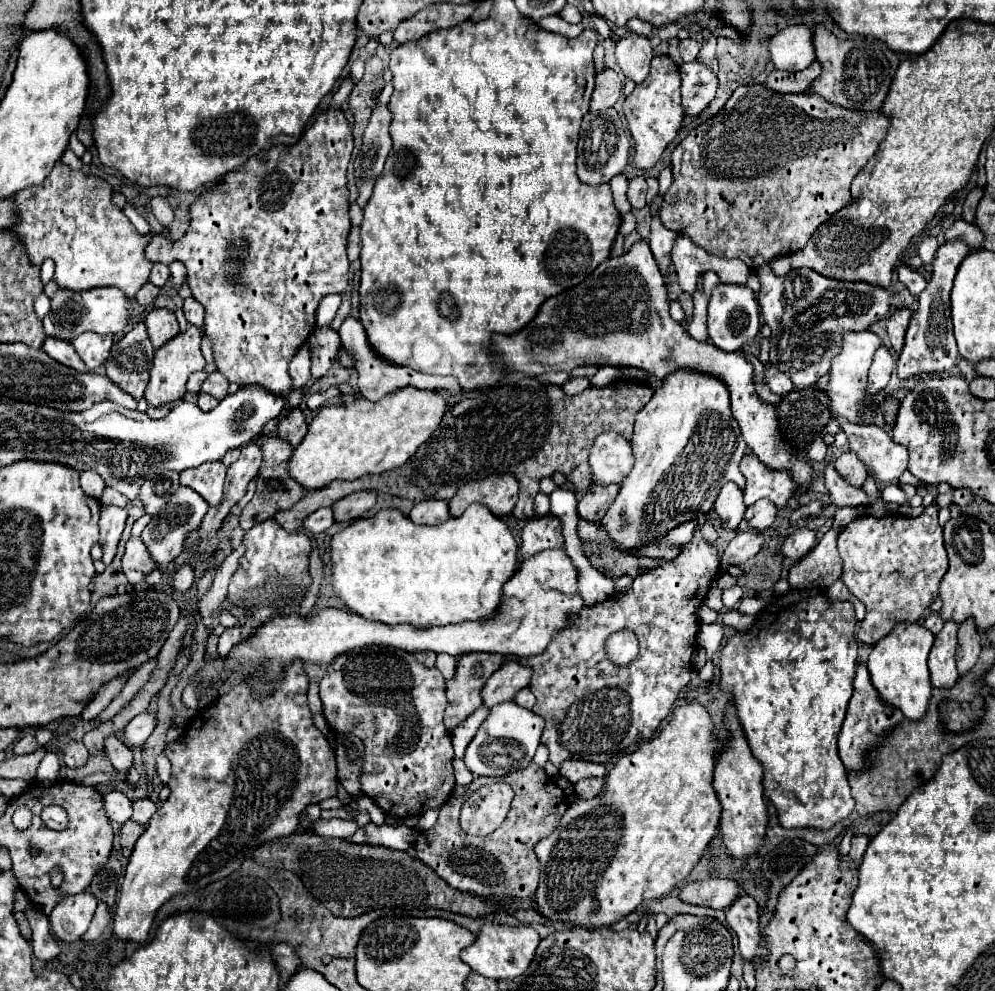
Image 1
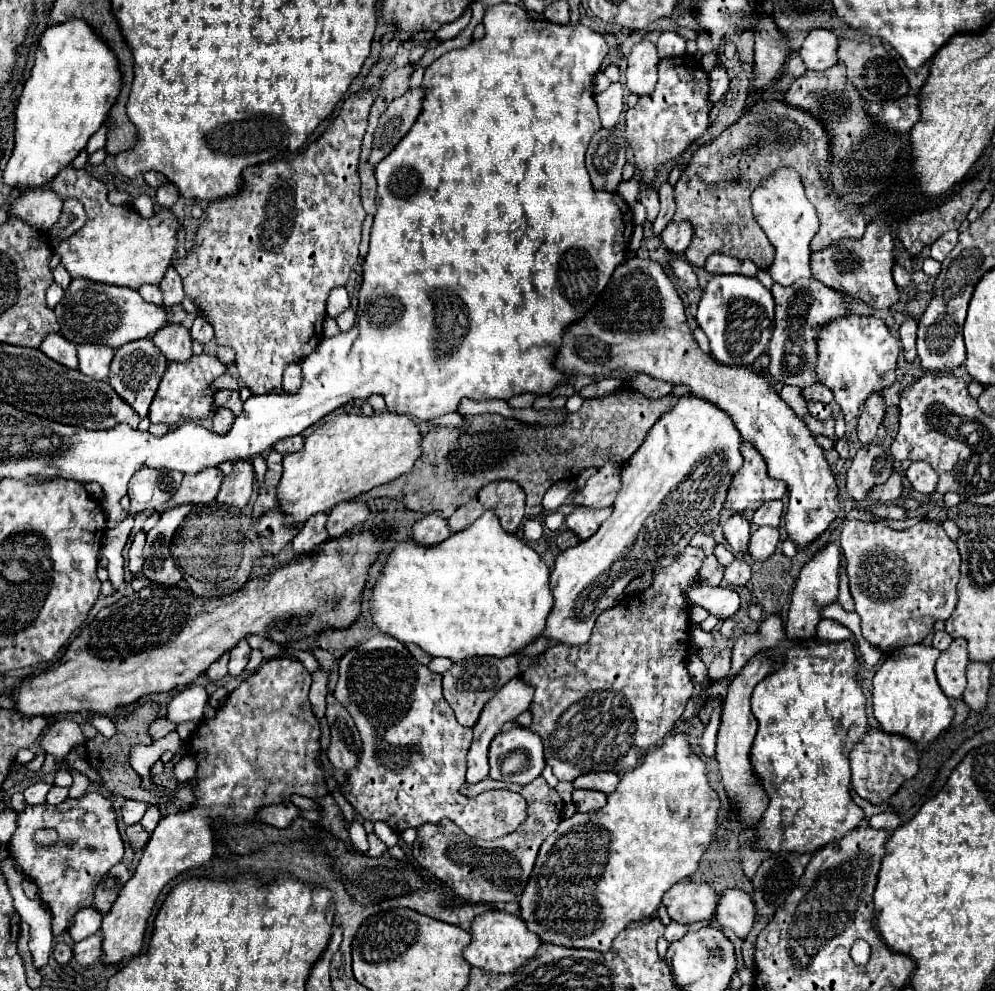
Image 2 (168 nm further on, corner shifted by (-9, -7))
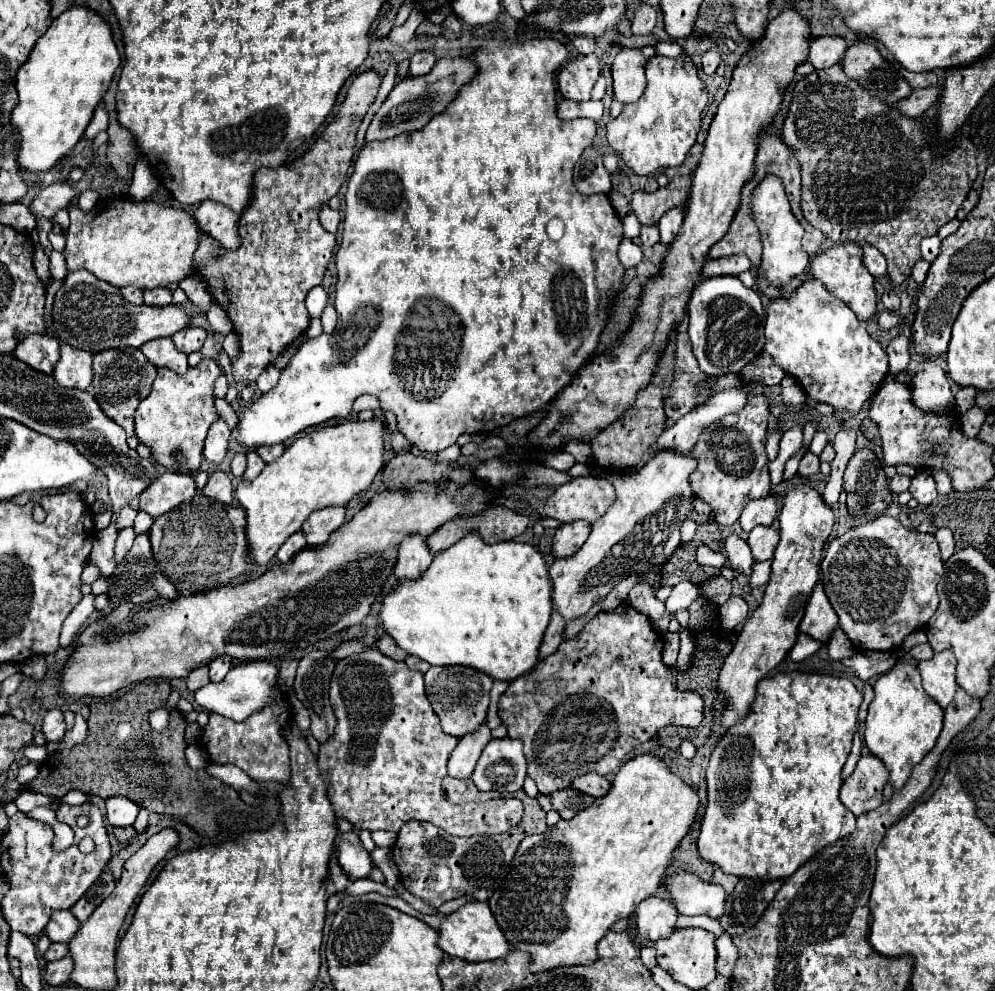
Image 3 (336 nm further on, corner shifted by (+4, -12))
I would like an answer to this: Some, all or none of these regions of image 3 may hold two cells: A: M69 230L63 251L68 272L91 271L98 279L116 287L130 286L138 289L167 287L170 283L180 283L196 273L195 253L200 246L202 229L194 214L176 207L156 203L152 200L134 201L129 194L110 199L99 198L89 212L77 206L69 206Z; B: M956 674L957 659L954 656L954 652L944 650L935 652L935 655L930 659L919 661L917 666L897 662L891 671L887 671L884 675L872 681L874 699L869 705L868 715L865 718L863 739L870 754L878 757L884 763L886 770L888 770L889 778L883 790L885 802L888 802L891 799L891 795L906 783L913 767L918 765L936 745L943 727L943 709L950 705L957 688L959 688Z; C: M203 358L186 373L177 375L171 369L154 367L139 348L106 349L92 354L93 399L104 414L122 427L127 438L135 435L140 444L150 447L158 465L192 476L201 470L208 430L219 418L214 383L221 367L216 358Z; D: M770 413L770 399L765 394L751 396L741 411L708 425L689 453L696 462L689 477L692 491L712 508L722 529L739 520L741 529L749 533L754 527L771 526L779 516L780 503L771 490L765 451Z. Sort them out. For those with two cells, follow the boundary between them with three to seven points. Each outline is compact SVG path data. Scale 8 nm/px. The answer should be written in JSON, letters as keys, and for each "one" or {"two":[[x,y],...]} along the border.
{"A":"one","B":{"two":[[917,666],[923,690],[942,709]]},"C":{"two":[[157,368],[149,392],[135,409],[135,434]]},"D":{"two":[[771,492],[759,498],[749,500],[742,507],[738,515],[739,519]]}}

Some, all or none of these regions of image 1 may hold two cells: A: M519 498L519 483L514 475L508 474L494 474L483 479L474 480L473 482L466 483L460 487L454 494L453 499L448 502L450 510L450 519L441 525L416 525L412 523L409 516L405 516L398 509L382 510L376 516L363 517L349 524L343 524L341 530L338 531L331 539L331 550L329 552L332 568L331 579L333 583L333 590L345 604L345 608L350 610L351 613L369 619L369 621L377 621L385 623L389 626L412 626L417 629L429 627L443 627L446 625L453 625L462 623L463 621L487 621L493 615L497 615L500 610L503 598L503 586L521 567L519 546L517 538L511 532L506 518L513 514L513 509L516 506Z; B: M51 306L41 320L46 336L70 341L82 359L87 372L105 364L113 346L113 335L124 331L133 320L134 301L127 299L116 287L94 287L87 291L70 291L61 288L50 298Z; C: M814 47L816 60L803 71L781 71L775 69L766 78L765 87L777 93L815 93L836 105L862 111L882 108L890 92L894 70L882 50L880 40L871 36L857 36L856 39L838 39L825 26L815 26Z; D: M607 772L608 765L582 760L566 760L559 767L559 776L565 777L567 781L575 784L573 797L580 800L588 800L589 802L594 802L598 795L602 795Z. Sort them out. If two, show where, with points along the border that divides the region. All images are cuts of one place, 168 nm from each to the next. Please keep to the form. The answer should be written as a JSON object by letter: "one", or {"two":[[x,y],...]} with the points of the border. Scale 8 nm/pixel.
{"A":{"two":[[451,516],[458,516],[473,502],[481,502],[498,517],[505,519]]},"B":{"two":[[112,335],[84,331],[70,341]]},"C":{"two":[[816,62],[821,67],[821,71],[810,84],[809,91]]},"D":{"two":[[604,778],[580,778],[574,783]]}}

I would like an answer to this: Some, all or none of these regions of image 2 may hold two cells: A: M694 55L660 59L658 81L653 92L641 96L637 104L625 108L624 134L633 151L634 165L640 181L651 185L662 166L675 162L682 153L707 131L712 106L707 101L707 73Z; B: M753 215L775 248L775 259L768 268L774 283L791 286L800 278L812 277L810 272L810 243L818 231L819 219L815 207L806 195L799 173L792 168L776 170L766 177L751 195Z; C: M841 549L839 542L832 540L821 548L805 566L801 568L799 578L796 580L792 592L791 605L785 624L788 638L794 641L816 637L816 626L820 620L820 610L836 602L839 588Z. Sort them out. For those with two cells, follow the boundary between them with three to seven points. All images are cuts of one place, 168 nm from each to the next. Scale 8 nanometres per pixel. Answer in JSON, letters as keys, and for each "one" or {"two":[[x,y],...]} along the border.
{"A":"one","B":"one","C":"one"}

